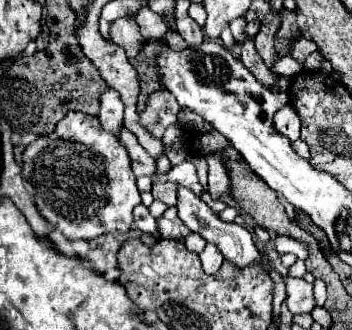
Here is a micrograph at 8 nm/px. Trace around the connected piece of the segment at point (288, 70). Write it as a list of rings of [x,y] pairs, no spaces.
[[[283,52],[273,60],[273,72],[277,72],[280,76],[294,75],[296,71],[301,70],[302,65],[293,59],[289,52]]]

